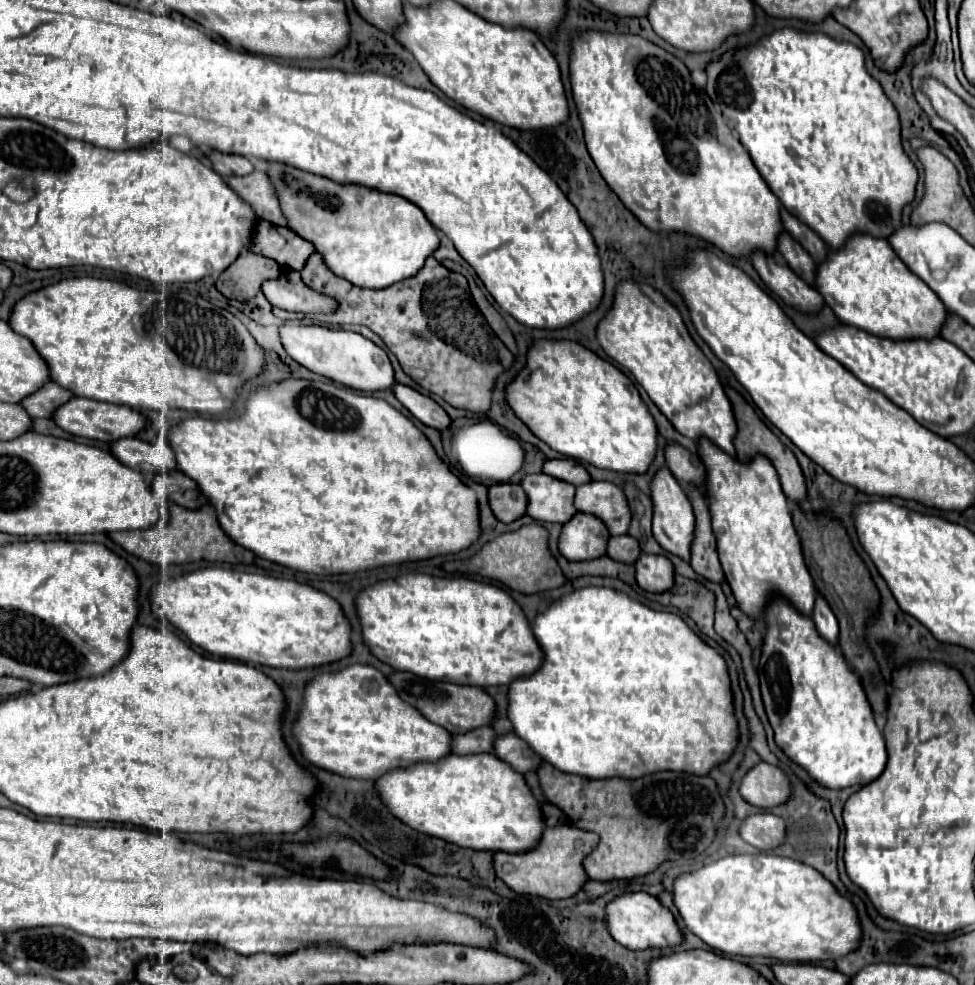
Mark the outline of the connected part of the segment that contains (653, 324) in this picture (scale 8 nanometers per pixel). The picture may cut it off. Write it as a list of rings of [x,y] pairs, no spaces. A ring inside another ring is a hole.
[[[622,282],[616,290],[614,310],[598,326],[598,342],[614,362],[618,362],[622,368],[626,368],[636,378],[636,382],[646,390],[650,400],[660,408],[660,412],[672,422],[672,426],[682,436],[690,438],[696,446],[700,444],[702,438],[708,438],[714,446],[718,446],[720,450],[736,458],[734,436],[736,436],[738,426],[732,414],[730,400],[716,376],[714,366],[690,338],[678,310],[670,306],[660,292],[652,290],[646,284],[638,286],[634,282]]]

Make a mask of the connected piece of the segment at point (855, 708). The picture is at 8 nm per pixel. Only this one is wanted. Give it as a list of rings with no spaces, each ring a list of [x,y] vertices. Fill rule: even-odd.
[[[780,598],[772,602],[766,610],[766,618],[768,628],[764,636],[758,676],[764,708],[774,730],[776,744],[792,762],[804,768],[810,778],[814,778],[824,788],[844,790],[850,786],[866,786],[884,772],[886,746],[858,676],[850,670],[838,648],[818,636],[814,622],[798,614],[788,602]]]

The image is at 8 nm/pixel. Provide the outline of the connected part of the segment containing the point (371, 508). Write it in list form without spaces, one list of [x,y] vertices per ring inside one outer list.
[[[288,378],[280,380],[268,386],[256,388],[252,394],[248,394],[246,410],[242,416],[234,418],[186,418],[180,424],[166,430],[166,438],[172,446],[176,468],[184,472],[188,478],[192,478],[200,492],[208,498],[208,502],[216,510],[216,518],[220,522],[220,528],[240,546],[252,550],[256,556],[282,564],[286,568],[308,572],[308,574],[342,574],[342,572],[358,572],[368,568],[378,568],[386,564],[398,564],[398,562],[412,562],[412,560],[424,560],[438,554],[450,554],[460,552],[468,548],[480,528],[478,528],[478,504],[476,494],[468,486],[464,486],[450,470],[448,466],[436,456],[432,444],[426,440],[426,436],[396,408],[392,408],[386,400],[362,396],[352,388],[340,388],[334,384],[324,382],[310,382],[310,380],[298,380]]]

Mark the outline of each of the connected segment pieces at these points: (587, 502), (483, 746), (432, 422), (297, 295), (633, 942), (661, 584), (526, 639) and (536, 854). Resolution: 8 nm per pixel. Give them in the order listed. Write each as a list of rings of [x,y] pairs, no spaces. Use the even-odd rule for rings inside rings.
[[[588,482],[576,488],[576,510],[592,514],[604,522],[612,536],[626,534],[630,510],[624,492],[612,482]]]
[[[480,726],[464,734],[452,734],[452,752],[456,754],[478,754],[492,752],[492,740],[496,732],[490,726]]]
[[[394,384],[392,392],[398,398],[398,402],[402,406],[406,406],[412,412],[412,416],[418,418],[422,424],[436,428],[436,430],[444,430],[450,426],[448,414],[432,398],[428,398],[428,396],[416,392],[414,388],[404,386],[404,384]]]
[[[288,270],[278,280],[268,280],[262,284],[262,292],[268,302],[276,308],[292,312],[320,312],[322,296],[304,286],[300,272]]]
[[[622,892],[614,900],[606,904],[604,922],[608,932],[616,942],[630,950],[644,950],[644,948],[666,948],[682,942],[682,934],[676,926],[674,916],[668,908],[664,908],[654,896],[646,892]]]
[[[642,554],[636,564],[636,582],[646,592],[664,592],[672,586],[672,564],[664,556]]]
[[[406,574],[406,576],[398,576],[392,580],[380,580],[364,590],[360,590],[360,594],[356,594],[354,598],[356,604],[356,612],[360,618],[360,626],[362,626],[362,638],[364,644],[370,648],[370,652],[384,664],[392,666],[394,670],[406,670],[412,672],[416,676],[422,678],[432,678],[432,680],[444,680],[444,682],[456,682],[456,684],[472,684],[472,686],[508,686],[514,678],[526,676],[530,672],[534,672],[540,662],[542,662],[542,650],[530,630],[530,624],[524,616],[524,612],[520,610],[520,606],[510,598],[510,594],[506,594],[502,588],[492,586],[492,584],[484,584],[484,582],[476,582],[470,578],[438,578],[438,582],[428,576],[428,574]]]
[[[554,826],[546,828],[536,844],[534,850],[524,854],[508,854],[496,852],[494,854],[494,872],[496,876],[514,892],[518,894],[534,894],[542,898],[568,898],[576,894],[582,884],[586,882],[586,872],[582,868],[582,860],[596,848],[598,834],[580,830],[576,826]]]

